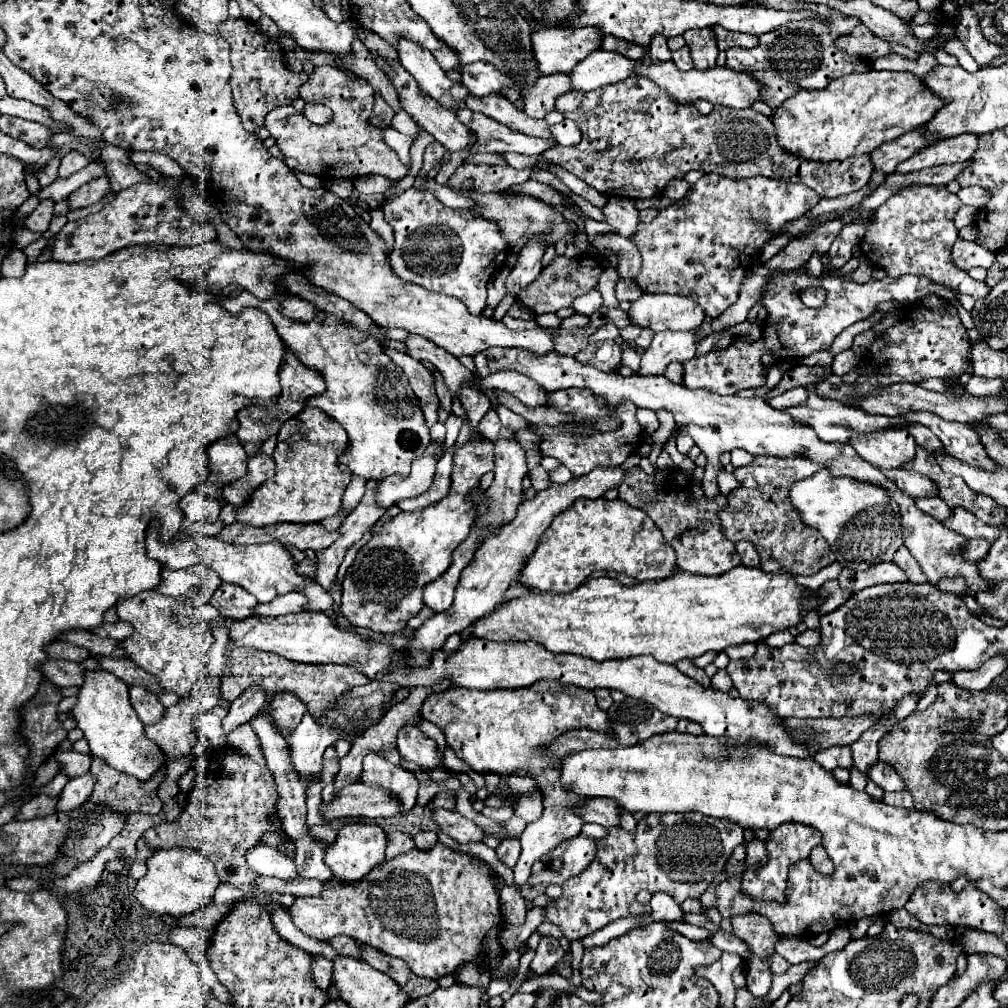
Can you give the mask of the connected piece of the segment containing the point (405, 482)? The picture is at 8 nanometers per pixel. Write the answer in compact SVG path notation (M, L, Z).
M431 442L425 456L421 456L419 460L413 462L411 466L411 474L407 478L403 476L387 476L379 482L377 490L375 490L375 500L381 508L389 508L393 504L397 504L399 500L405 498L415 498L419 494L423 494L431 484L433 484L433 474L435 474L435 450L437 450L437 442Z

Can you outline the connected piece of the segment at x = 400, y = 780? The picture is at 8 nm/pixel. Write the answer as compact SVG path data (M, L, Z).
M375 752L367 754L367 758L363 760L361 782L365 782L367 786L385 788L393 798L401 802L403 812L409 812L415 806L419 788L415 774L409 774L401 766L391 764L389 760L385 760Z

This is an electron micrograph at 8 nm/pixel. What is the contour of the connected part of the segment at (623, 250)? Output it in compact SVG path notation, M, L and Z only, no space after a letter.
M609 232L609 234L599 234L593 240L593 244L595 244L595 248L599 248L599 252L605 250L605 248L611 248L613 252L617 252L617 256L619 256L617 272L619 272L621 278L635 278L639 274L641 254L639 254L633 240Z

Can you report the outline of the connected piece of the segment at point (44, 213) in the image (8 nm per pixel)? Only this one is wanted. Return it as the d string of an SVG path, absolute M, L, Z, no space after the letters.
M43 200L39 202L37 210L25 218L25 228L43 234L45 230L49 230L49 222L53 218L53 202L51 200Z

